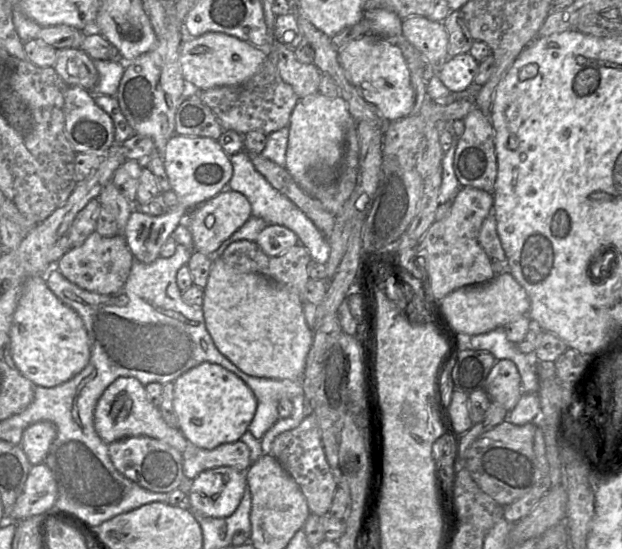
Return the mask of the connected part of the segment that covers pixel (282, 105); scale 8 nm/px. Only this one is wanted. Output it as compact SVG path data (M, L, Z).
M268 58L262 70L241 85L195 92L200 101L213 112L223 130L235 131L240 135L259 131L268 136L288 127L292 111L299 101L292 87L286 84L277 73L277 65L269 62Z

